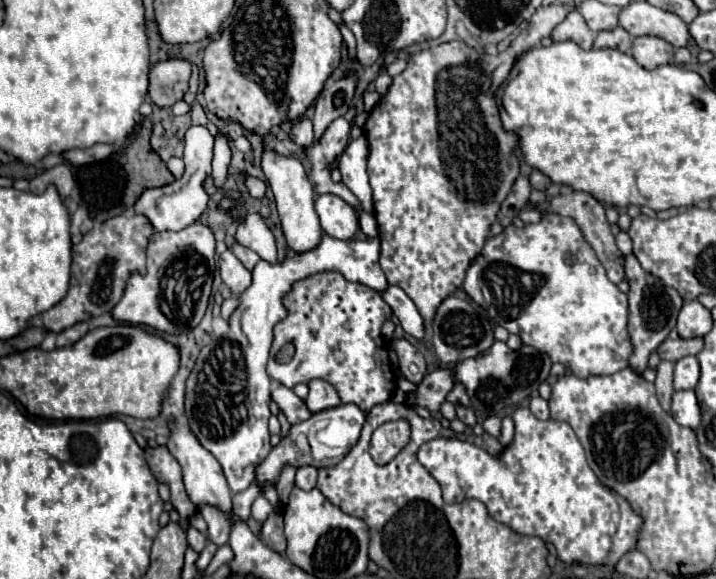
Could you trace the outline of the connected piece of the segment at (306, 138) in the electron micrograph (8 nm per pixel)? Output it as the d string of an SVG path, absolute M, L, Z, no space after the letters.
M303 117L303 119L295 121L291 131L289 131L289 137L297 145L311 145L313 143L313 125L311 125L311 119Z

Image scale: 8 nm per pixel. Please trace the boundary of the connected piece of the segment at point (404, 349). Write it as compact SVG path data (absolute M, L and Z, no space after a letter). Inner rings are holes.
M393 339L393 341L391 341L391 349L393 349L393 351L397 353L397 357L399 357L399 369L401 369L401 373L403 373L409 381L419 383L421 377L425 375L425 359L423 359L423 355L421 355L407 339ZM411 365L417 365L417 367L419 367L419 375L413 375Z

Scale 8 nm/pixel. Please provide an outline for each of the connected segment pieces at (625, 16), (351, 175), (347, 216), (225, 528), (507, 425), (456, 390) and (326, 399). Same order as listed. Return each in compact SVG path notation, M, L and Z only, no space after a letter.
M645 1L623 7L619 15L619 25L627 29L633 37L639 37L639 35L661 37L677 49L687 47L691 39L689 27L677 15L669 11L661 11Z
M361 135L359 139L353 139L347 149L341 153L337 159L337 167L343 175L343 183L359 197L363 209L367 213L373 213L373 201L371 201L371 187L369 187L369 177L367 177L367 139Z
M319 195L315 201L315 211L321 219L323 231L335 239L347 241L359 227L357 211L353 211L353 207L337 195Z
M203 505L199 511L201 511L203 519L207 521L207 527L209 527L207 537L209 537L209 541L213 541L217 547L225 545L227 539L229 539L231 527L233 527L233 521L229 519L229 513L221 511L215 505Z
M505 417L505 419L503 419L503 427L501 427L501 437L499 437L499 443L501 443L503 447L511 445L511 441L513 441L513 431L515 431L513 419Z
M455 383L453 389L447 395L447 401L451 401L453 405L469 405L469 397L465 395L465 387L461 387L461 383Z
M313 379L309 383L309 395L307 395L305 403L307 403L311 413L317 413L317 411L341 405L341 399L339 399L339 395L337 395L333 385L329 385L323 379Z

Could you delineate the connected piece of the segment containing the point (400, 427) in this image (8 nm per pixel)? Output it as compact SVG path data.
M393 421L383 423L371 437L369 453L377 465L387 465L409 443L409 423Z

